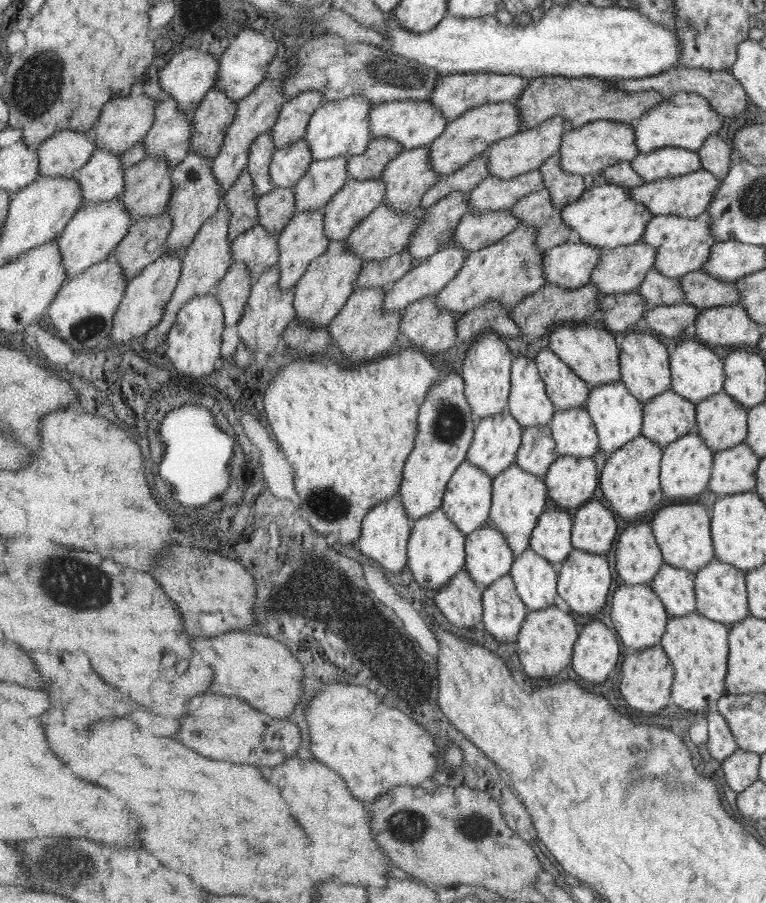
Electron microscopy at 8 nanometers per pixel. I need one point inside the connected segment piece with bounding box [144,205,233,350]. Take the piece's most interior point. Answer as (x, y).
(209, 258)

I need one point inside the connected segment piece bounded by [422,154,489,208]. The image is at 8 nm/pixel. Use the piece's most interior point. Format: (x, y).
(468, 177)

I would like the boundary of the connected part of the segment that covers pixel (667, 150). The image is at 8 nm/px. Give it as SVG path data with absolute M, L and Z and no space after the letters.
M664 147L648 154L639 153L630 161L644 182L688 175L702 168L702 158L697 151L678 147Z

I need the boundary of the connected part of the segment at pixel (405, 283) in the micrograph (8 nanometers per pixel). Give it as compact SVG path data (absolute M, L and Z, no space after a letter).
M451 246L436 252L435 255L428 256L427 259L416 261L411 270L402 279L397 280L387 288L385 299L383 300L384 311L404 312L408 306L417 300L427 298L430 295L435 296L459 274L459 271L463 268L463 263L467 260L467 255L466 250Z

